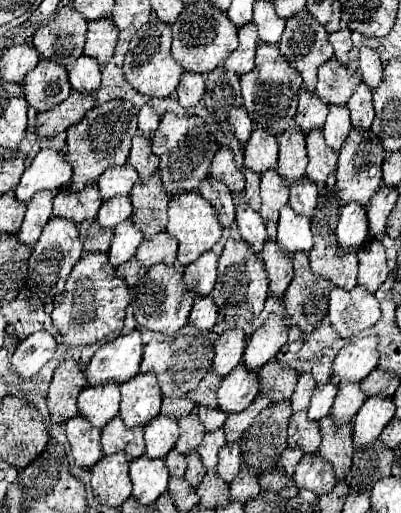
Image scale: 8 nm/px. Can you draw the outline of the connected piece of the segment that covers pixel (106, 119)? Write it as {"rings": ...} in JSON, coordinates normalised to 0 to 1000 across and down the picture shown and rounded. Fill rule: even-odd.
{"rings":[[[309,195],[244,203],[170,253],[170,316],[180,320],[180,370],[200,374],[214,359],[234,359],[249,339],[279,324],[304,324],[329,288],[329,265],[344,257],[344,214]]]}

